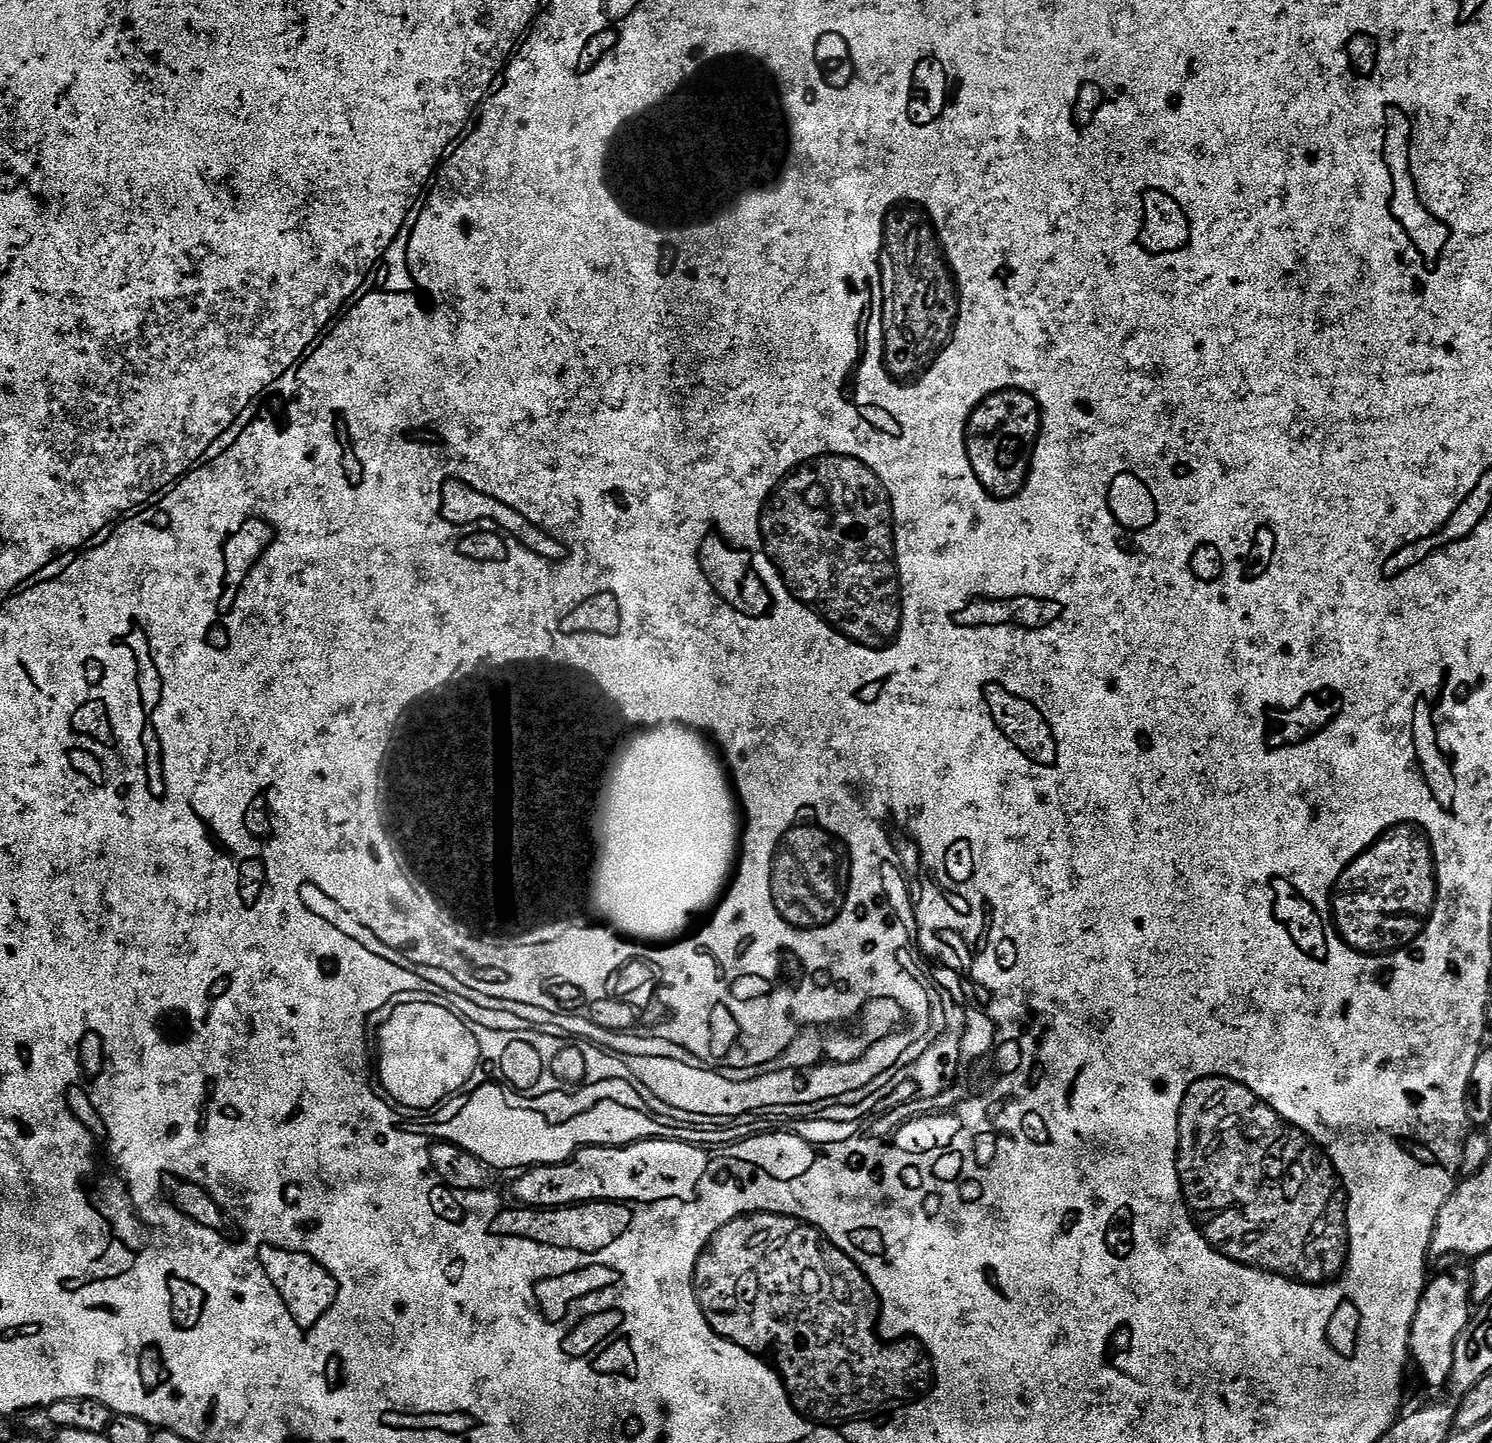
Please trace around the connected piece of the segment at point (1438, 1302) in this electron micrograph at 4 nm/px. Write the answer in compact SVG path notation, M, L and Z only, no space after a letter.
M1467 1267L1440 1272L1433 1280L1431 1277L1427 1281L1420 1305L1412 1319L1412 1333L1408 1343L1410 1356L1432 1384L1447 1385L1448 1375L1454 1366L1454 1346L1470 1319L1471 1281L1472 1277Z

